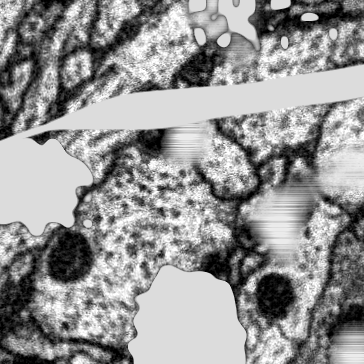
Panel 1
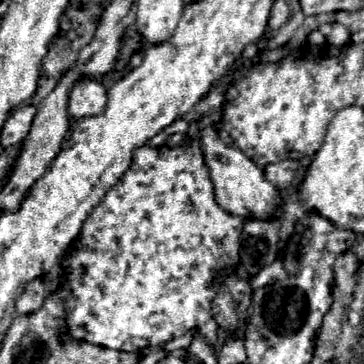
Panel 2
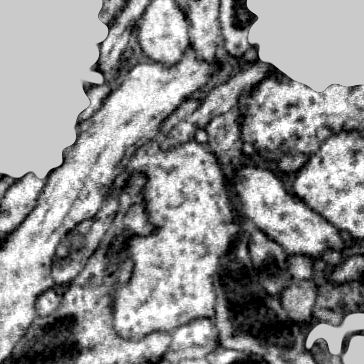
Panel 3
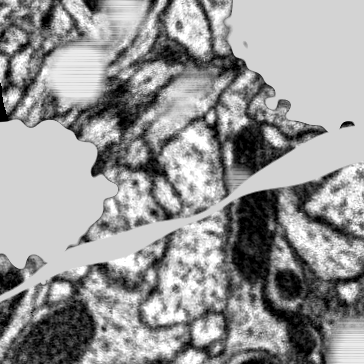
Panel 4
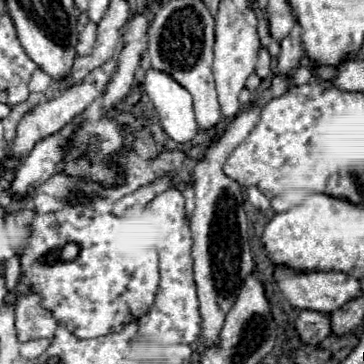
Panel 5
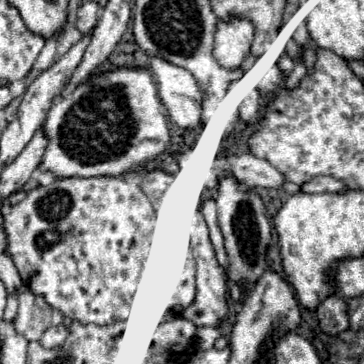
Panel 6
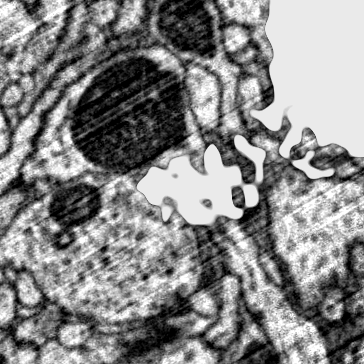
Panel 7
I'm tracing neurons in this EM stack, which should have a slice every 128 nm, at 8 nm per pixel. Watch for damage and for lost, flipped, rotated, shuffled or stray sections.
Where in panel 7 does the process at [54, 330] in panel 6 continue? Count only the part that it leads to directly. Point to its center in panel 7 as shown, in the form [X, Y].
[74, 336]

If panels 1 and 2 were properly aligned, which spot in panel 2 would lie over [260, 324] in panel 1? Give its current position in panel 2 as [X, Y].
[269, 336]

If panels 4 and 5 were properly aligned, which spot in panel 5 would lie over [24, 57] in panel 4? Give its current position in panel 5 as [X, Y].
[1, 121]

